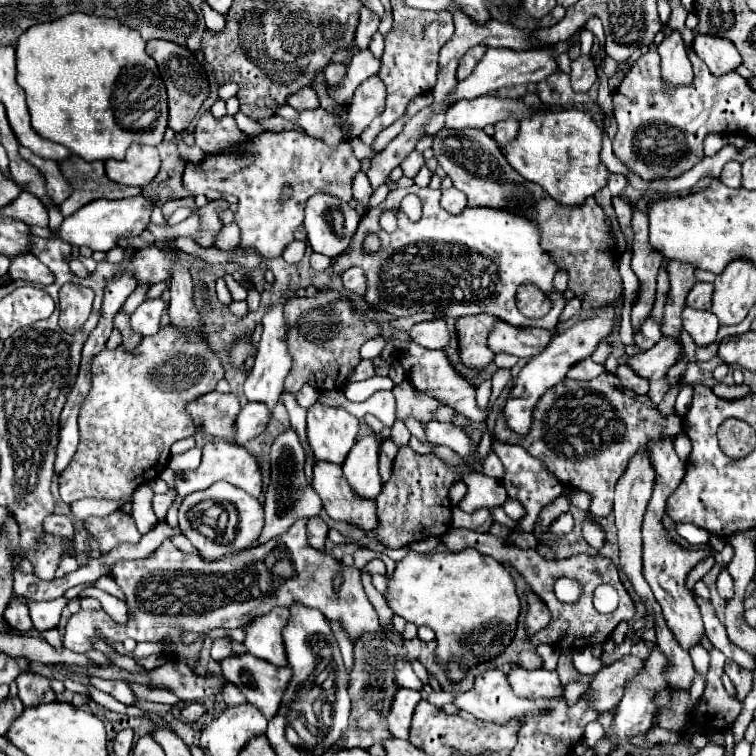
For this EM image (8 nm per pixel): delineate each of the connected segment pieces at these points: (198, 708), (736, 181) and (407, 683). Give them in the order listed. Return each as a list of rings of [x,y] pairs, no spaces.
[[[199,701],[189,703],[189,705],[187,705],[187,707],[183,707],[183,711],[181,711],[181,719],[183,719],[183,721],[187,721],[187,723],[197,721],[201,715],[205,715],[205,705],[203,705],[203,703],[199,703]]]
[[[729,161],[723,171],[721,171],[721,181],[727,185],[727,187],[741,187],[741,163],[737,161]]]
[[[397,661],[395,671],[397,671],[397,681],[399,681],[403,687],[407,687],[407,689],[415,689],[415,691],[423,691],[423,683],[421,683],[421,679],[415,675],[413,667],[411,667],[407,661]]]

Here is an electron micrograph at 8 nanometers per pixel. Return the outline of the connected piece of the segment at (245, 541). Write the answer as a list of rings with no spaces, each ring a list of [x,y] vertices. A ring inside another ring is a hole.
[[[219,481],[205,491],[197,491],[197,493],[191,493],[185,497],[185,501],[179,509],[179,527],[189,537],[193,547],[203,555],[203,559],[215,561],[225,555],[243,551],[257,541],[257,537],[261,535],[261,529],[263,529],[263,503],[259,503],[255,497],[247,495],[243,489],[237,489],[225,481]],[[207,519],[217,521],[215,525],[211,525],[211,529],[215,529],[213,537],[203,535],[197,527]]]

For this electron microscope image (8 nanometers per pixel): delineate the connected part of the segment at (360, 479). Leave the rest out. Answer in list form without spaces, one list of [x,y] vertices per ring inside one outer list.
[[[385,427],[379,433],[371,433],[367,437],[357,439],[357,443],[353,445],[351,453],[347,455],[345,463],[343,463],[343,475],[347,477],[349,485],[353,487],[353,491],[365,499],[375,499],[383,487],[381,477],[379,477],[379,445],[383,443],[385,437],[390,437],[391,428]]]

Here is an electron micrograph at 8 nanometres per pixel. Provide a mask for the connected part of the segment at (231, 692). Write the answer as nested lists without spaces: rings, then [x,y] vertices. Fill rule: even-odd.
[[[227,683],[225,687],[223,687],[223,693],[221,693],[221,697],[223,697],[223,701],[229,705],[229,707],[237,707],[237,705],[243,705],[243,703],[247,703],[247,699],[245,699],[245,695],[233,685],[233,683]]]

